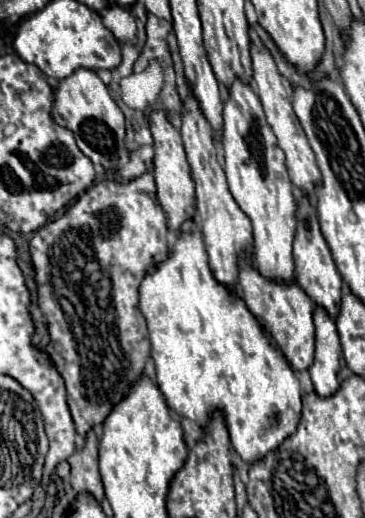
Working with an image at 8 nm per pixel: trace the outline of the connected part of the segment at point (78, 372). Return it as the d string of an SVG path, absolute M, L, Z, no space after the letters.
M144 174L126 184L110 180L94 184L64 212L62 218L42 226L30 240L38 308L46 316L50 332L46 352L66 382L68 408L76 432L82 438L86 438L96 426L102 426L110 416L110 410L114 410L114 406L126 398L132 384L144 376L146 362L150 360L150 340L146 320L138 310L138 288L142 278L168 258L166 236L166 214L156 198L154 176Z

